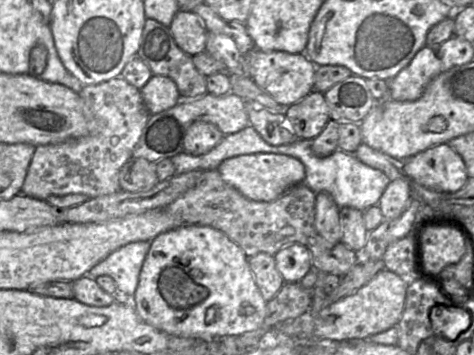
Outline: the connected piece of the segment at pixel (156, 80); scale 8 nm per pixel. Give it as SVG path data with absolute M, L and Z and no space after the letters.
M153 74L140 91L150 114L170 109L182 100L176 83L164 75Z

